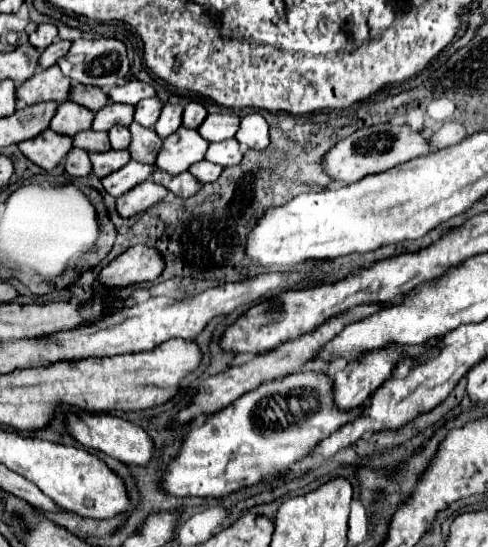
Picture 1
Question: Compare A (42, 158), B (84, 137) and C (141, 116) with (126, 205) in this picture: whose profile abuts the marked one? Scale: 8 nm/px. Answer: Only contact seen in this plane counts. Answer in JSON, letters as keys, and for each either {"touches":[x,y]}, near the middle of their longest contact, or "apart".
{"A":"apart","B":"apart","C":"apart"}

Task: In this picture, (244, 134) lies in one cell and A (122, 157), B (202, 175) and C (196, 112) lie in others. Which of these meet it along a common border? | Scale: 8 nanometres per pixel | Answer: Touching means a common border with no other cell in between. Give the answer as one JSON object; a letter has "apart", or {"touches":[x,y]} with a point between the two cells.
{"A":"apart","B":"apart","C":"apart"}

